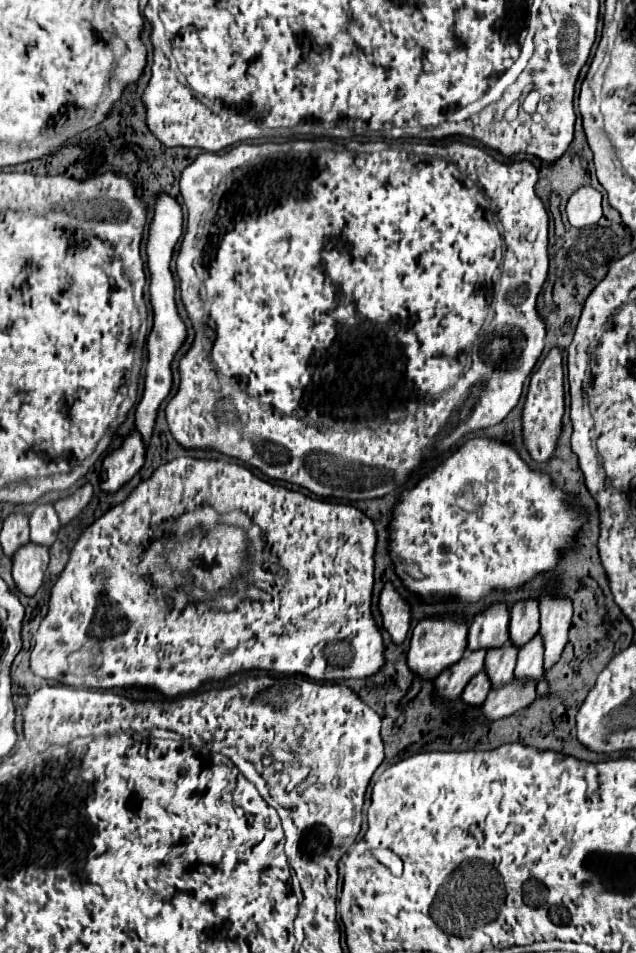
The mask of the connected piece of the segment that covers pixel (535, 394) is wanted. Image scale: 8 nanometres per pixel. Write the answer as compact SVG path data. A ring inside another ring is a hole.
M560 347L550 349L538 371L530 379L530 391L522 411L522 425L524 425L524 445L530 457L538 463L548 461L554 453L560 429L562 429L562 415L564 415L564 389L562 389L562 351Z

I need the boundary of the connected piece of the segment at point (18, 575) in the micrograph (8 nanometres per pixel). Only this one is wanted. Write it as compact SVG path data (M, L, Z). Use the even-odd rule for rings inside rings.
M28 543L20 551L16 551L16 559L12 561L12 577L16 581L16 589L32 597L44 581L44 573L48 567L48 549Z

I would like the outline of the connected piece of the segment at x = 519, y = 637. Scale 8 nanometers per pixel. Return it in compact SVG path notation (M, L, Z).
M526 599L518 601L510 611L508 635L514 647L526 645L538 633L538 601Z

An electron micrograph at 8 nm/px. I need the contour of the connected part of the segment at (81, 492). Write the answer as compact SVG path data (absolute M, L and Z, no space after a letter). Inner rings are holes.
M86 483L84 487L80 487L72 497L60 499L54 505L54 509L58 513L58 519L60 519L62 527L68 525L72 519L76 519L84 511L84 507L90 503L90 499L92 499L92 485L90 483Z

